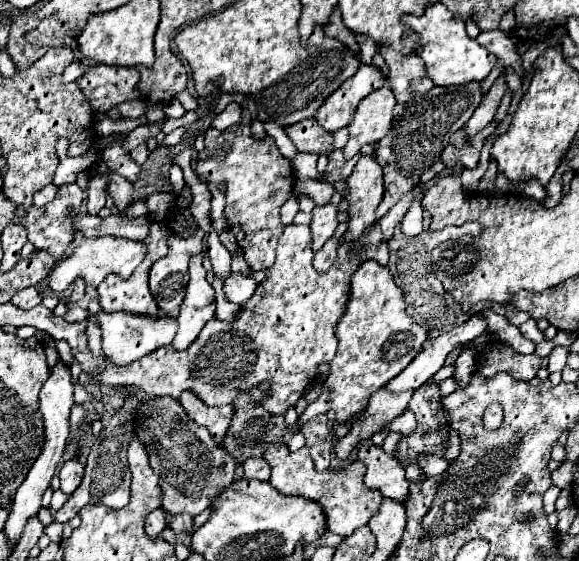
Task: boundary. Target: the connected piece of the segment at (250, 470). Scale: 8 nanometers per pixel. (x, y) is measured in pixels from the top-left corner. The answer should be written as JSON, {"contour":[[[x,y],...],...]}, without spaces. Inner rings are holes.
{"contour":[[[250,458],[250,460],[246,460],[244,464],[242,464],[242,468],[244,468],[244,480],[248,478],[258,478],[258,480],[268,480],[270,478],[270,466],[266,464],[266,460],[262,460],[262,458]]]}

